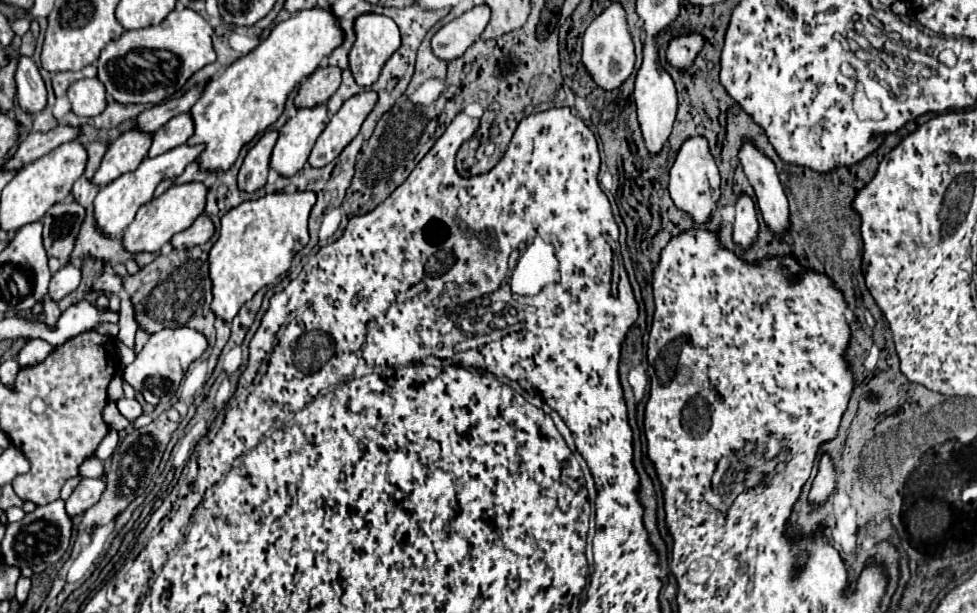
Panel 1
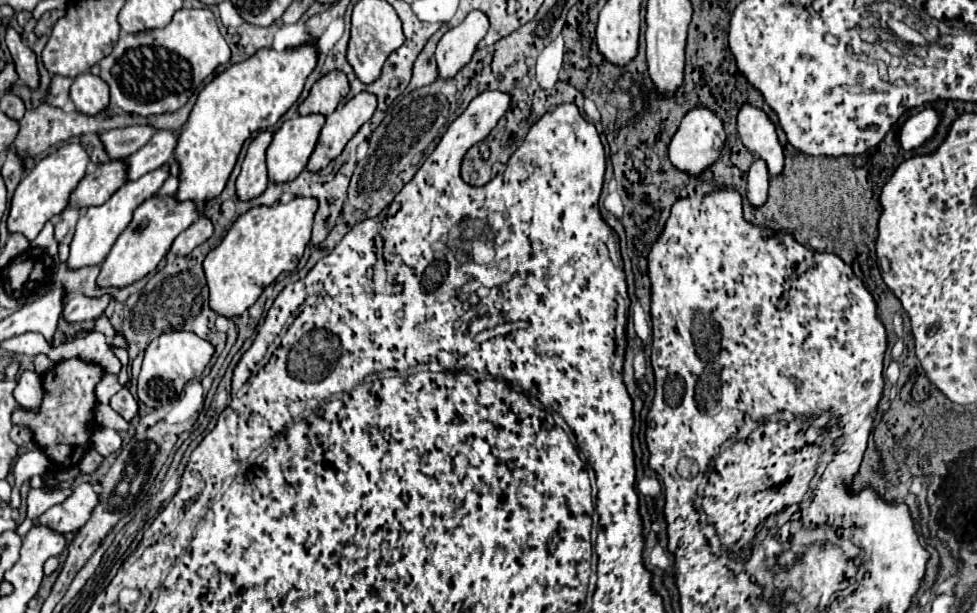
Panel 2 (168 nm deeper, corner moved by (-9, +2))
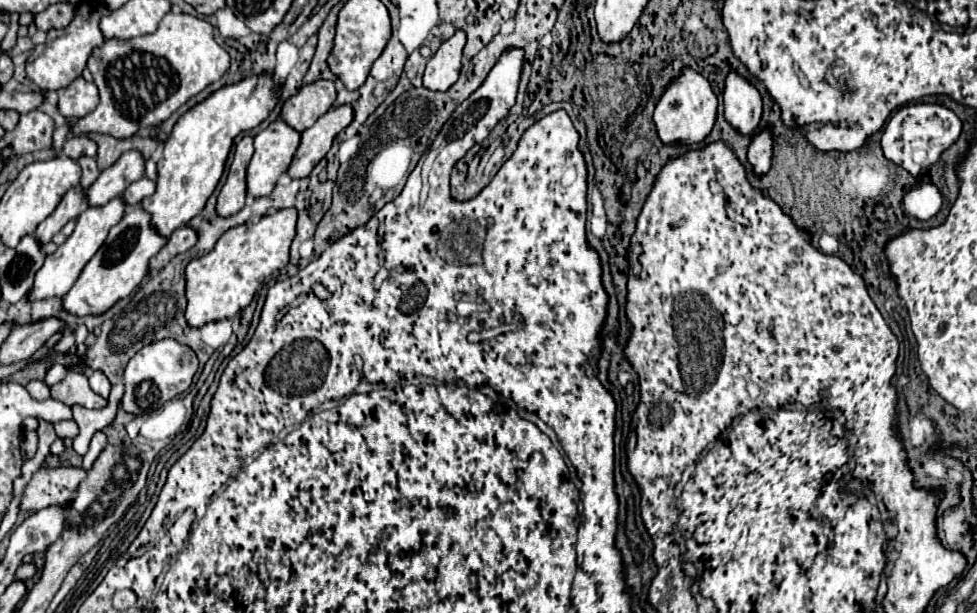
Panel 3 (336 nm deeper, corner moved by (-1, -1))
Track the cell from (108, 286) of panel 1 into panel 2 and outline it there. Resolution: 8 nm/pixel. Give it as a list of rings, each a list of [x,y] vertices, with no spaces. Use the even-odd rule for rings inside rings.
[[[75,294],[67,300],[63,300],[63,320],[73,324],[73,322],[85,322],[85,320],[95,320],[99,318],[107,304],[109,304],[109,296],[101,296],[101,298],[87,298],[83,294]]]

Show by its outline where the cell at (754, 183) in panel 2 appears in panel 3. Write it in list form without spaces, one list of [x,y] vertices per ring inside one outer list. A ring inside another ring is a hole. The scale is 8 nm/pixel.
[[[761,129],[757,135],[753,135],[749,151],[747,151],[747,159],[753,167],[753,173],[757,177],[767,175],[769,165],[771,165],[771,135],[767,129]]]

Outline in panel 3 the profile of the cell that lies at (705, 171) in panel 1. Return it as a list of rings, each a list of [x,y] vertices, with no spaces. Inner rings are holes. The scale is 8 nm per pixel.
[[[681,75],[675,79],[655,107],[653,121],[663,145],[693,145],[705,141],[717,119],[717,97],[703,75]]]

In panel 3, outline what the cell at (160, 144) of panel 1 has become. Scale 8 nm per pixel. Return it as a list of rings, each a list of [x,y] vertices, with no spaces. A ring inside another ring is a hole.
[[[125,151],[113,165],[101,171],[99,179],[89,187],[87,201],[91,207],[105,205],[109,199],[121,195],[133,181],[145,175],[145,159],[141,151]]]

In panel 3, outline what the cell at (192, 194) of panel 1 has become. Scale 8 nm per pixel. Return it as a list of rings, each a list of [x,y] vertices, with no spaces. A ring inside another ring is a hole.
[[[139,205],[131,207],[129,213],[125,213],[125,217],[109,231],[107,241],[85,265],[75,285],[63,297],[63,307],[75,313],[77,317],[83,317],[89,313],[93,315],[105,313],[115,301],[131,295],[137,289],[137,285],[143,281],[143,277],[149,271],[149,259],[167,245],[167,239],[169,237],[163,237],[155,231],[151,223],[151,215],[147,215],[143,207]]]

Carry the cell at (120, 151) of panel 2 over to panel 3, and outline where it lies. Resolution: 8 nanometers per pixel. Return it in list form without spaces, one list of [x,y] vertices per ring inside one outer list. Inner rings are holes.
[[[71,137],[65,141],[63,153],[71,159],[79,159],[81,155],[87,157],[97,157],[97,143],[87,139],[87,137]]]

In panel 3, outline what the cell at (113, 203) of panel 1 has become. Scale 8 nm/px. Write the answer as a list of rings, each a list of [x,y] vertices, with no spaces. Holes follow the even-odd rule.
[[[115,197],[103,207],[89,207],[87,211],[83,211],[77,217],[77,227],[75,227],[73,235],[63,245],[59,245],[53,255],[45,257],[45,265],[35,275],[35,285],[29,293],[29,299],[47,299],[47,297],[55,297],[55,295],[63,297],[73,287],[75,279],[79,279],[79,275],[81,275],[83,267],[87,265],[87,261],[103,245],[103,239],[107,239],[107,231],[123,219],[125,209],[127,209],[125,199]]]

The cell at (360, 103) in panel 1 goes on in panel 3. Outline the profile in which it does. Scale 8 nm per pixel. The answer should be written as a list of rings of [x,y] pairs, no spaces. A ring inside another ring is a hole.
[[[351,105],[333,107],[323,117],[319,117],[313,127],[309,127],[301,133],[301,145],[299,145],[287,173],[293,179],[307,177],[313,171],[313,167],[327,155],[333,139],[347,125],[353,123],[353,117],[355,117],[355,111]]]

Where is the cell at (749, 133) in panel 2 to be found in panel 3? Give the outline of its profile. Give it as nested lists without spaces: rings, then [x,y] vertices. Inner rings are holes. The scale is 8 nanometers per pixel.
[[[731,71],[725,81],[725,119],[741,135],[755,135],[761,127],[761,95],[741,75]]]

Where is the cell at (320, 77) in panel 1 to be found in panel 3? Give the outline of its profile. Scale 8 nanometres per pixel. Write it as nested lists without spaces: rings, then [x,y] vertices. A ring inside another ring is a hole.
[[[315,81],[311,85],[303,85],[297,95],[289,97],[283,103],[281,117],[287,125],[297,131],[309,129],[321,115],[325,115],[335,101],[335,85],[333,81]]]

